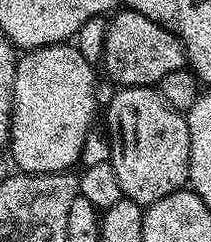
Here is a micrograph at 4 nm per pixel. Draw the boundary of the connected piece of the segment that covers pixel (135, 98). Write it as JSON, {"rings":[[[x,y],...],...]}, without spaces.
{"rings":[[[154,87],[124,88],[111,100],[107,108],[107,128],[111,141],[111,158],[109,163],[117,170],[117,182],[121,182],[124,197],[141,205],[157,202],[165,194],[178,192],[189,181],[189,126],[187,117],[177,109],[164,102]]]}

